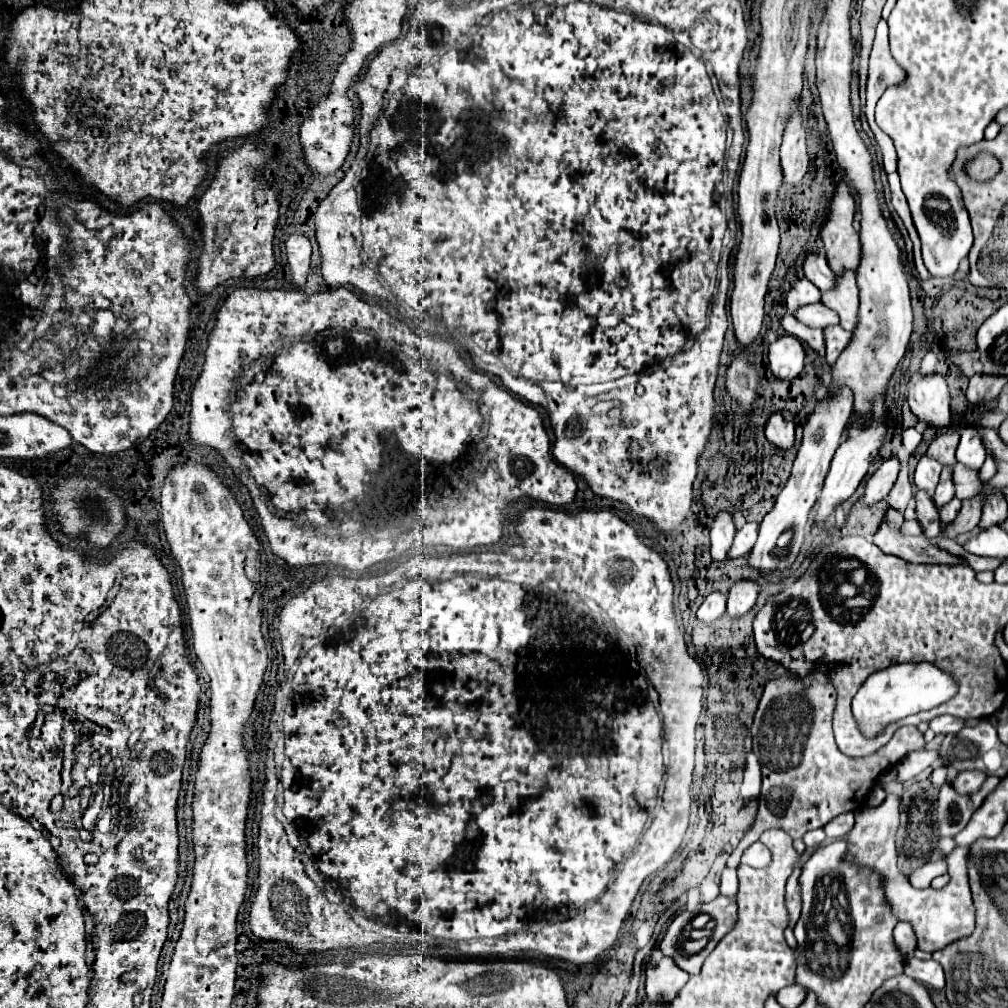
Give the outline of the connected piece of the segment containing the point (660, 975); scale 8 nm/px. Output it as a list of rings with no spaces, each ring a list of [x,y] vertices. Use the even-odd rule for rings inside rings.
[[[654,949],[650,961],[646,963],[646,993],[652,1003],[664,999],[670,1001],[686,985],[688,973],[682,971],[674,959],[666,957],[660,949]]]

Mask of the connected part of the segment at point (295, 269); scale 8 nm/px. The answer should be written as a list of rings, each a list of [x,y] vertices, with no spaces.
[[[294,233],[286,239],[286,257],[292,271],[292,283],[296,289],[304,287],[306,283],[310,271],[310,255],[312,255],[312,247],[304,235]]]

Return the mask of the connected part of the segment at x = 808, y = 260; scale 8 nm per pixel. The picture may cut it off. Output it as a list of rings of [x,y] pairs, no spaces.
[[[824,251],[808,253],[808,255],[804,257],[802,269],[804,269],[806,279],[812,281],[820,291],[828,291],[828,289],[834,287],[834,273],[832,273],[832,269],[828,267],[828,261],[826,261]]]

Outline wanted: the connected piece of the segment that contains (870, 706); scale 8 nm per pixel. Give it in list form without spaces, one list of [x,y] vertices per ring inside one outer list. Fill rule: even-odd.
[[[896,663],[882,671],[876,671],[866,679],[852,701],[852,713],[860,725],[860,731],[872,739],[882,733],[886,725],[896,723],[906,715],[914,715],[922,709],[932,709],[954,697],[956,691],[956,679],[932,663]]]

